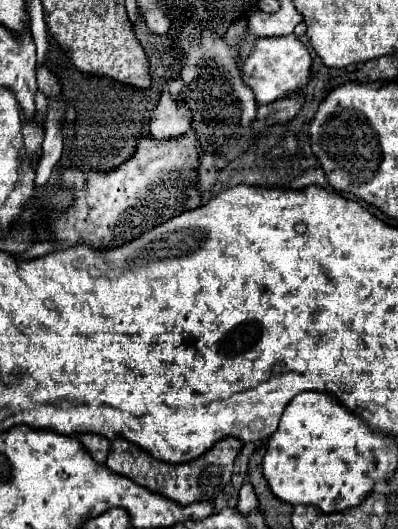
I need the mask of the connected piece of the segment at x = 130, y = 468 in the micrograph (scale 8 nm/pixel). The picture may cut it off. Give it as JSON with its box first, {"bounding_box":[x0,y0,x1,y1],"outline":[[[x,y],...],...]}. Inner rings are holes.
{"bounding_box":[106,438,242,504],"outline":[[[224,438],[220,442],[216,442],[206,454],[198,456],[192,462],[184,462],[184,464],[166,464],[162,460],[152,458],[144,448],[128,442],[128,440],[114,440],[112,442],[112,452],[108,454],[106,466],[122,476],[128,476],[130,480],[134,480],[136,484],[158,492],[162,496],[168,496],[170,500],[178,502],[178,504],[192,504],[192,502],[200,502],[200,500],[208,500],[212,502],[222,490],[224,486],[230,482],[232,476],[232,464],[234,458],[238,456],[242,448],[242,442],[236,438]]]}

